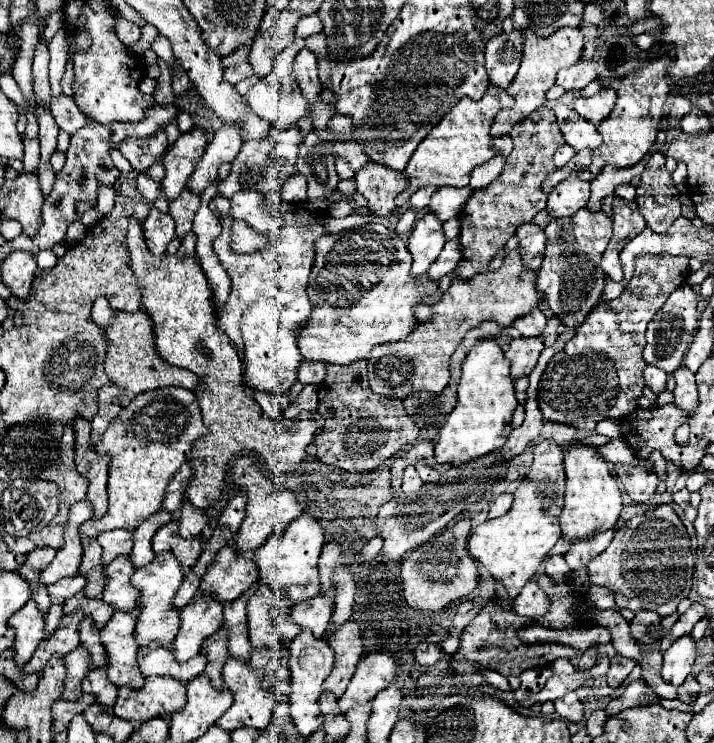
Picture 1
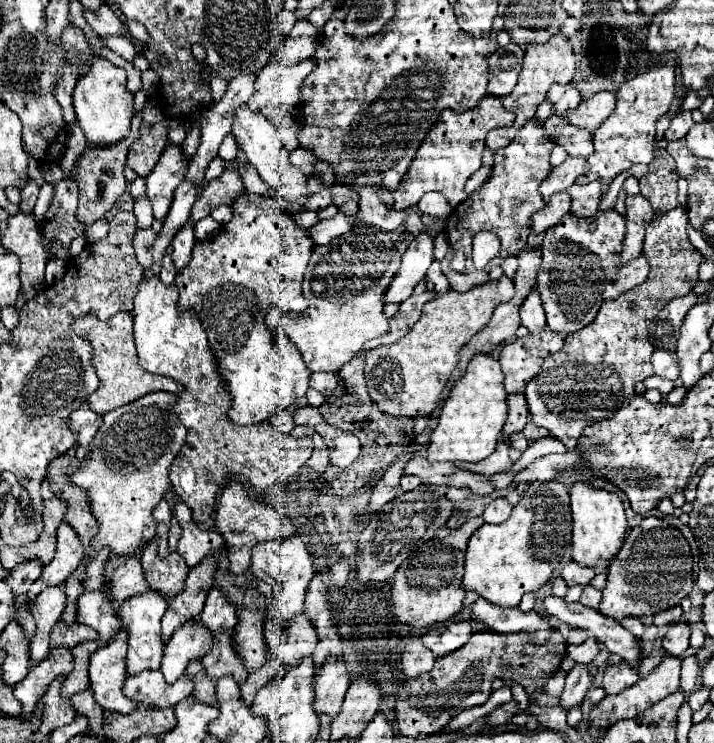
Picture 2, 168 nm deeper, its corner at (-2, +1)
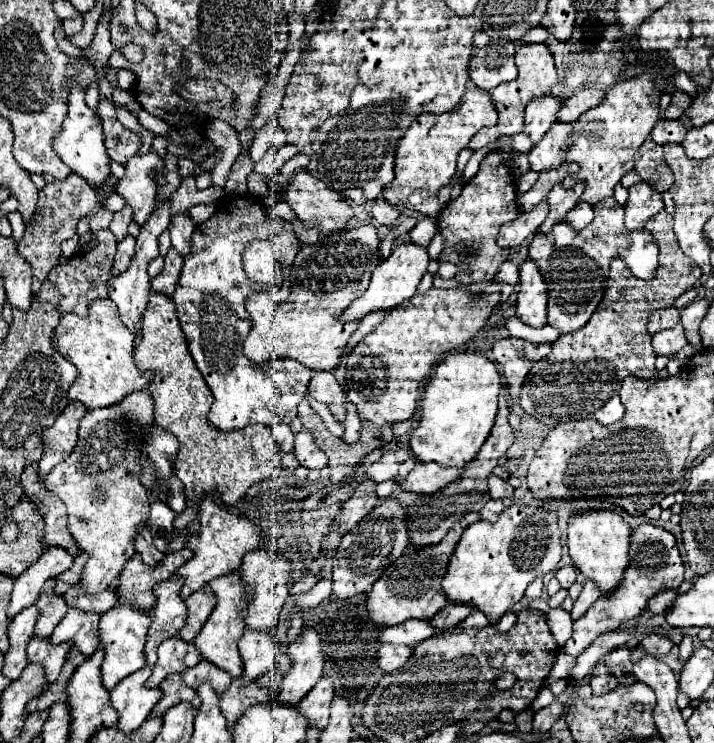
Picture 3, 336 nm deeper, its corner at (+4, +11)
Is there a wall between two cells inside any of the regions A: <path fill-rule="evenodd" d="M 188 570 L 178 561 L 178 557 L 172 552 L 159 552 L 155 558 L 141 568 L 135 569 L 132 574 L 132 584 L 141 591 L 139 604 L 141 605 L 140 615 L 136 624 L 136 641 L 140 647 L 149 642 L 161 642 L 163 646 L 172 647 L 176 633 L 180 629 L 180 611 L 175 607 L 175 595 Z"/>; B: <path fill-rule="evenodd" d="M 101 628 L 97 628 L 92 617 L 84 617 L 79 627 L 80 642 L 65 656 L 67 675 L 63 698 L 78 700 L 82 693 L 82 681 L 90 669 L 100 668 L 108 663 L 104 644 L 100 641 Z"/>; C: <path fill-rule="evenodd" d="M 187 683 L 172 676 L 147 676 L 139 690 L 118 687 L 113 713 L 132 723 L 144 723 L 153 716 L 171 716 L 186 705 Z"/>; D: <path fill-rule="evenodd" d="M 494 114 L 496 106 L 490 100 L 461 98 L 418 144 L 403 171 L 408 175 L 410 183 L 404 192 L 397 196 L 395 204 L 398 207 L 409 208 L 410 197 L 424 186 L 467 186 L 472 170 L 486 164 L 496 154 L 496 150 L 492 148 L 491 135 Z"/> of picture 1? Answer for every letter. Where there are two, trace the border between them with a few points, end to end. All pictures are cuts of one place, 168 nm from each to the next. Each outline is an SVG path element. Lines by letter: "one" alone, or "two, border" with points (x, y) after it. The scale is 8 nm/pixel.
A: one
B: two, border (79, 644), (81, 643), (90, 654), (91, 668)
C: one
D: one

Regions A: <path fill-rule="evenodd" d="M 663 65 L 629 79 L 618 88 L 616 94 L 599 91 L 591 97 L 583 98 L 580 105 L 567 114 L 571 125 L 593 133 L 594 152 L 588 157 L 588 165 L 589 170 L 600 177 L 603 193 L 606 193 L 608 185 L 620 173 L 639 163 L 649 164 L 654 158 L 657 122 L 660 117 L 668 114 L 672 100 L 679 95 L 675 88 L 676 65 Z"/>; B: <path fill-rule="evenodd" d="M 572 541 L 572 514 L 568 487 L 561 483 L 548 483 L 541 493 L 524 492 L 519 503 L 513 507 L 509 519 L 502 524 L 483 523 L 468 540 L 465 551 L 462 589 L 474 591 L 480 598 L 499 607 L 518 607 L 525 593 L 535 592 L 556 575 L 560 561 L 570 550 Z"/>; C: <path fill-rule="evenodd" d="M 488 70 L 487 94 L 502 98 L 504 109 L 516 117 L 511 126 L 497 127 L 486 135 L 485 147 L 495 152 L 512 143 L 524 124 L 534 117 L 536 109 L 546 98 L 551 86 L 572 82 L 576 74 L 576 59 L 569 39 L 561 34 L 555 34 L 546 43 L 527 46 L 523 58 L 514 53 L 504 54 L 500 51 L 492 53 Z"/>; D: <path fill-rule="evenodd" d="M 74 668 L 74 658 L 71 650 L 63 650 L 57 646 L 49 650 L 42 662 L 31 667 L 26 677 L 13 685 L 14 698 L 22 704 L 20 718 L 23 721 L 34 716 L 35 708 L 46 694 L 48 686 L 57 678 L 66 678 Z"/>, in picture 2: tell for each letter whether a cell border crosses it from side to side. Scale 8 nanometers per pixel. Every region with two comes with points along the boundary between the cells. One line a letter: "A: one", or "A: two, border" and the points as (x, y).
A: two, border (615, 94), (613, 111), (593, 132)
B: one
C: two, border (523, 58), (513, 89), (502, 98)
D: one

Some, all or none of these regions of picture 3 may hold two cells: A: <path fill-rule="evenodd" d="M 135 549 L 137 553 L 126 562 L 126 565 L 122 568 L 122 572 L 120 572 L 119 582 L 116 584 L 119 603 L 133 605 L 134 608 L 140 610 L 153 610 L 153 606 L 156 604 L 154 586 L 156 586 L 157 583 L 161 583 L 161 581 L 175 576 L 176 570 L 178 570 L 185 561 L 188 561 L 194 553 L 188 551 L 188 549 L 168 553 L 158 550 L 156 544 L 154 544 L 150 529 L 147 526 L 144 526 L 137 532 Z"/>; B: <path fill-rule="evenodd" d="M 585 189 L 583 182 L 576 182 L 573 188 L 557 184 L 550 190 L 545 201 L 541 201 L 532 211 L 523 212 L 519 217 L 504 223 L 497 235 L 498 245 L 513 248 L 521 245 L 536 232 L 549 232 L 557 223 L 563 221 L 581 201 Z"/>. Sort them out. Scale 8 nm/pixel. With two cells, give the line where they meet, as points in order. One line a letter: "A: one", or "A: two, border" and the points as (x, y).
A: two, border (138, 552), (140, 558), (150, 565), (156, 564), (165, 553)
B: two, border (545, 201), (548, 204), (548, 212), (539, 227), (539, 231)

